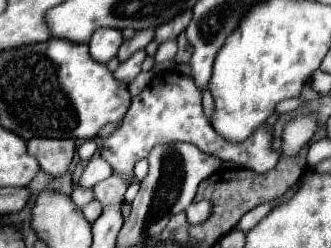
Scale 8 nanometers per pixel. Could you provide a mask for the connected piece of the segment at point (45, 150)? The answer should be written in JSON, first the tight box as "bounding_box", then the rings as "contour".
{"bounding_box":[28,138,74,178],"contour":[[[30,138],[28,140],[28,150],[32,156],[38,158],[40,168],[54,176],[60,178],[66,174],[72,156],[74,156],[74,140],[56,140],[56,138]]]}

